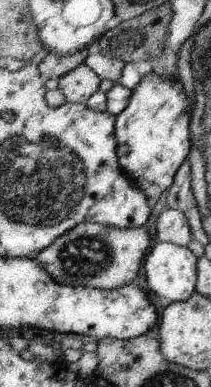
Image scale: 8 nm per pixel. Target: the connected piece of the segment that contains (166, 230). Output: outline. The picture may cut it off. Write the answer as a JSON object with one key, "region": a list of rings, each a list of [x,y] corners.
{"region":[[[172,208],[160,215],[157,234],[162,242],[172,242],[177,246],[187,246],[193,238],[187,215]]]}

